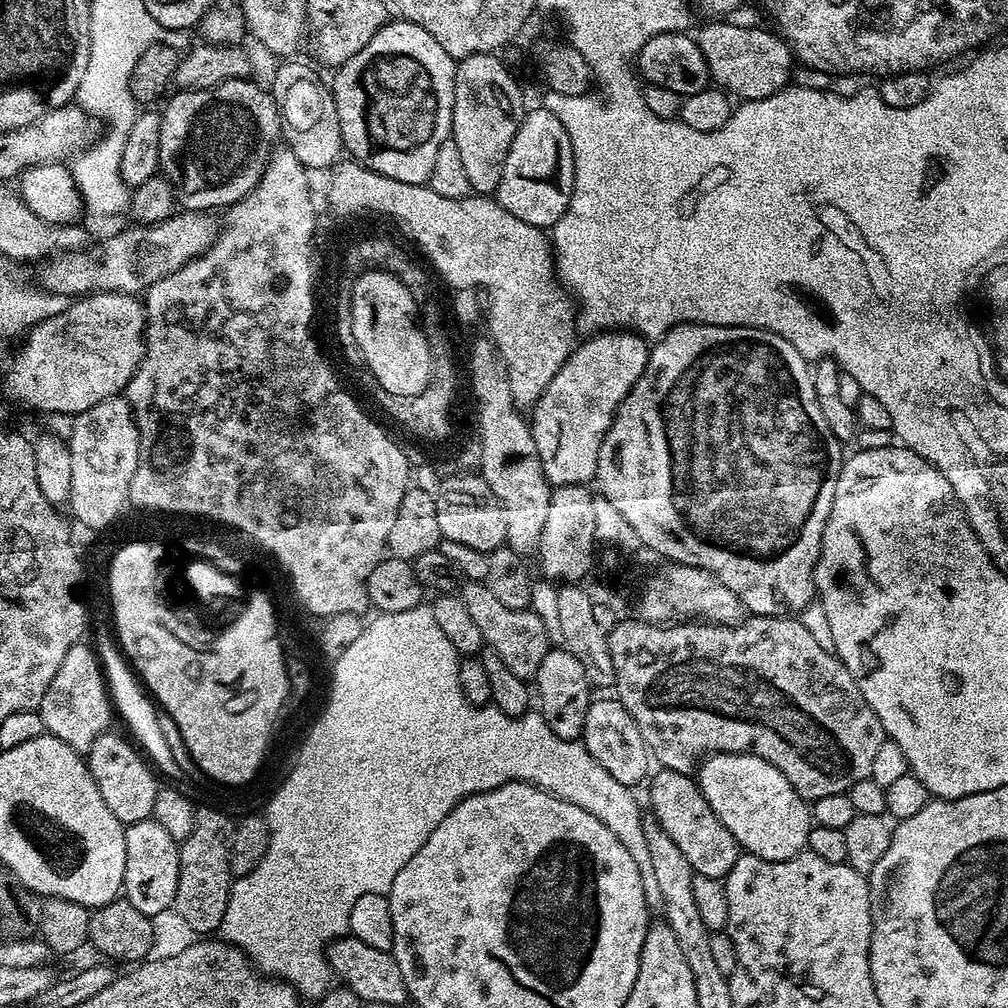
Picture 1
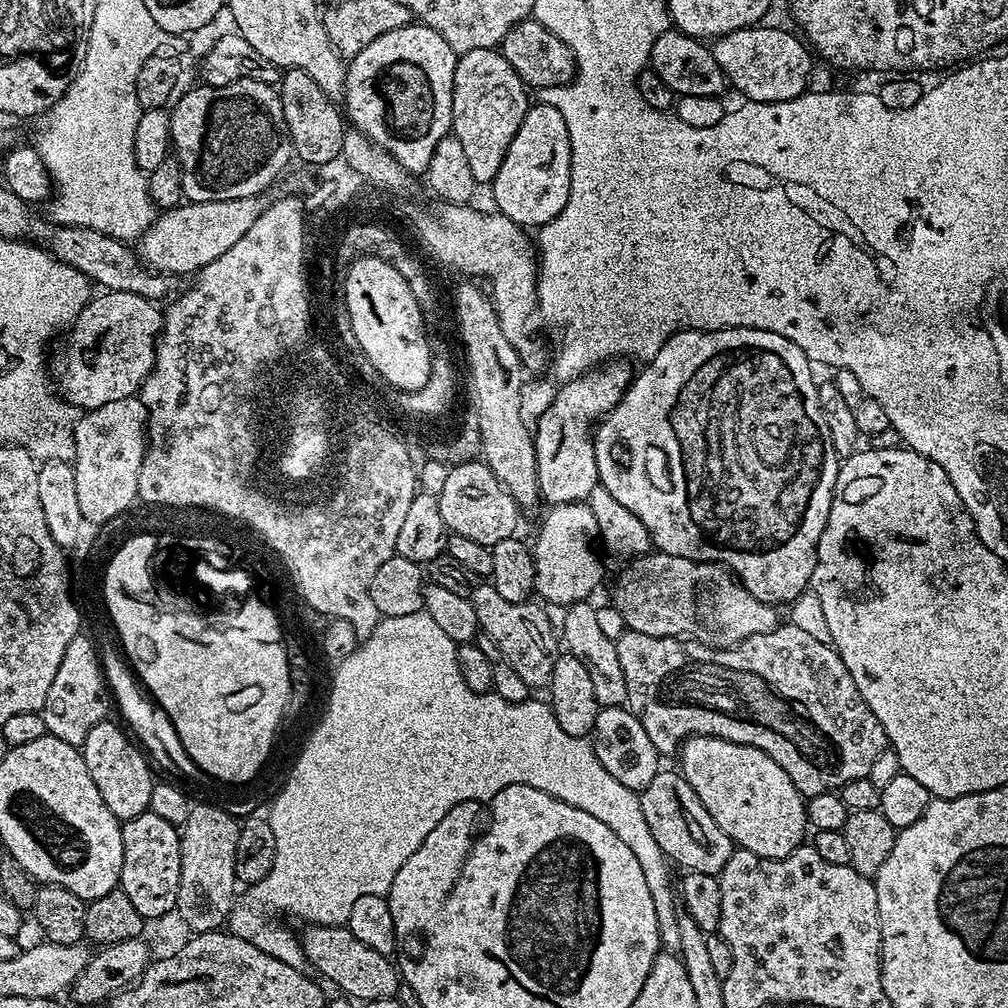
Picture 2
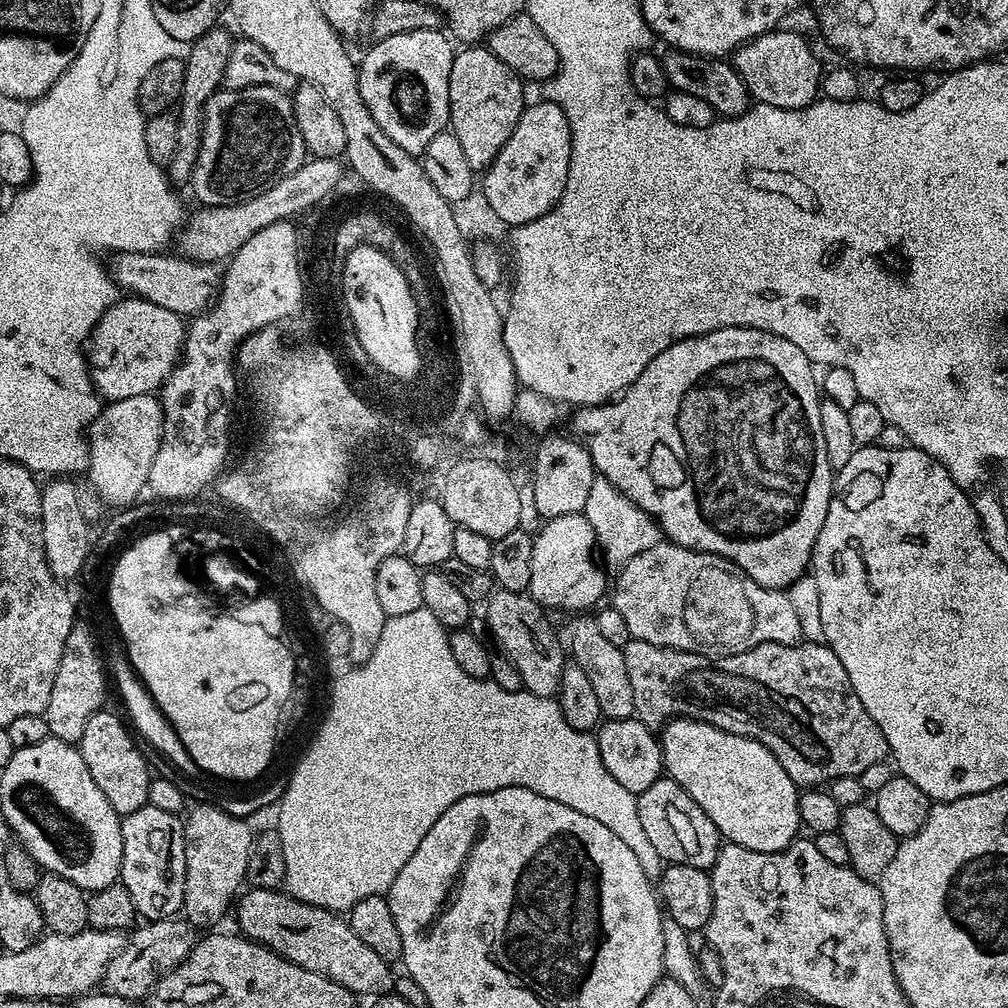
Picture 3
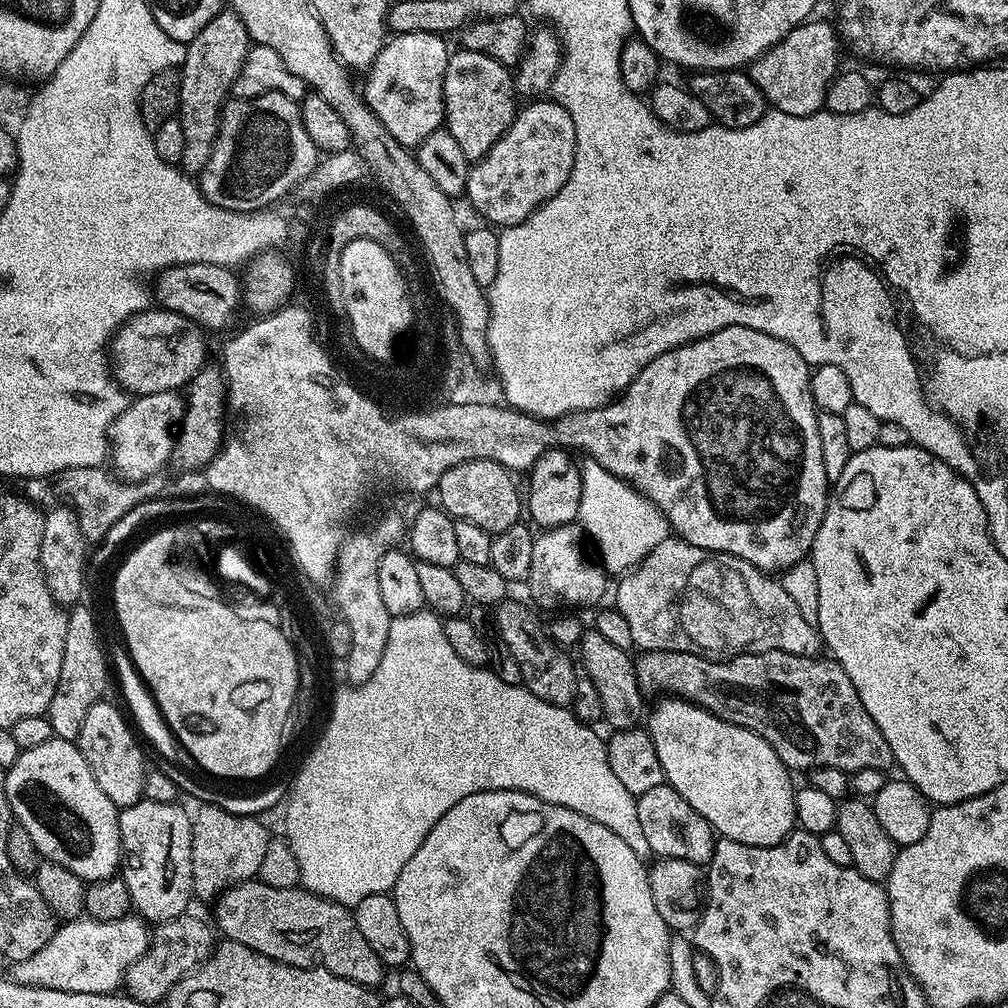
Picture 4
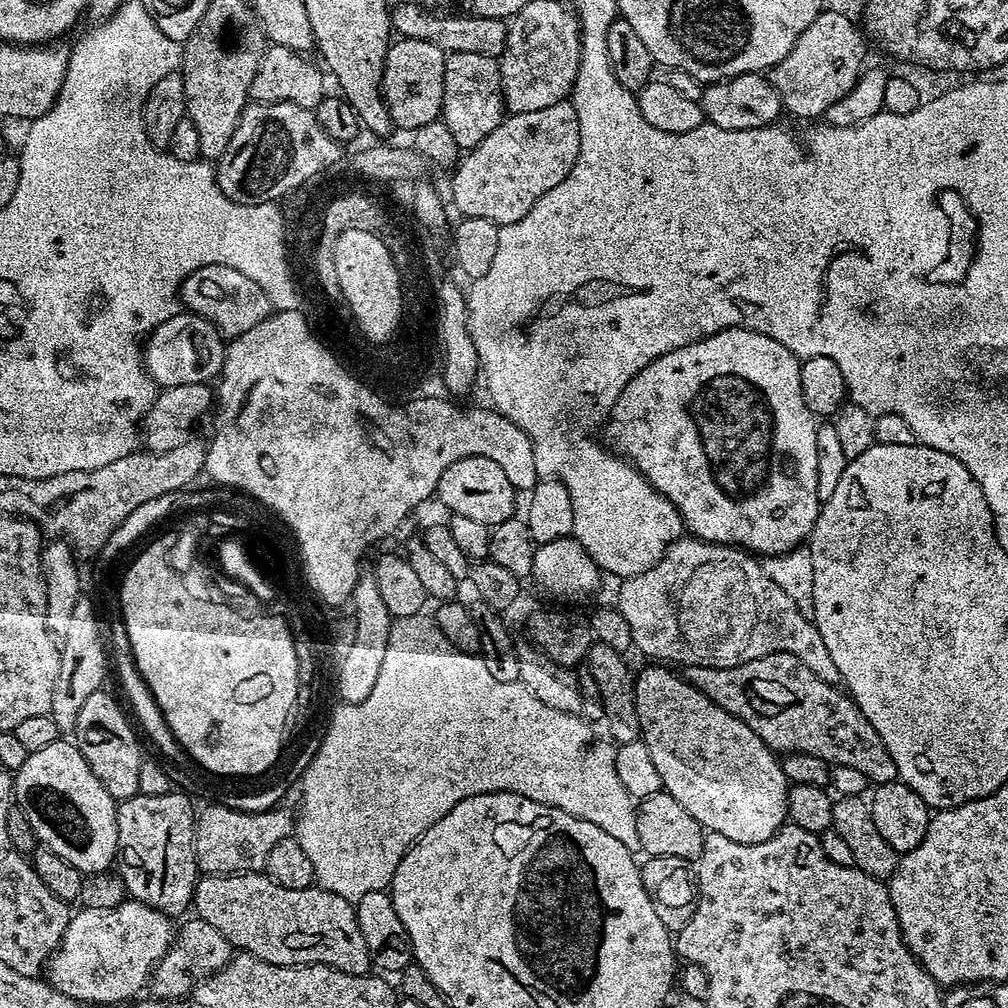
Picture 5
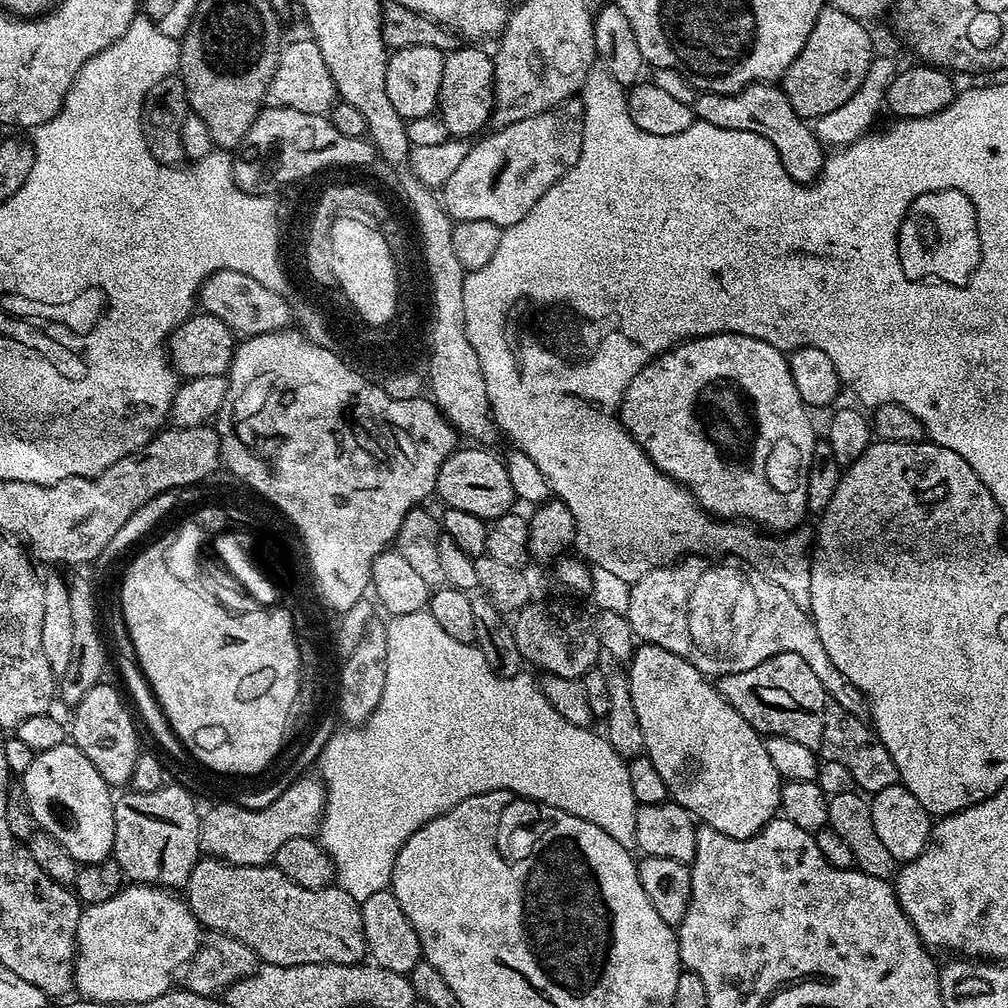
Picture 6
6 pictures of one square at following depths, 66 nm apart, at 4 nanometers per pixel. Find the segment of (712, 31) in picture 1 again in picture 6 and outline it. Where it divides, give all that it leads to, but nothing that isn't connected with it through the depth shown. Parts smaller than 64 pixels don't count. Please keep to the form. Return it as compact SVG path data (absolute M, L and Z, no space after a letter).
M825 6L820 11L806 46L782 77L786 98L801 118L815 122L849 101L858 90L874 59L872 36L864 28L867 27L861 21L850 18L850 14L842 14L837 8Z

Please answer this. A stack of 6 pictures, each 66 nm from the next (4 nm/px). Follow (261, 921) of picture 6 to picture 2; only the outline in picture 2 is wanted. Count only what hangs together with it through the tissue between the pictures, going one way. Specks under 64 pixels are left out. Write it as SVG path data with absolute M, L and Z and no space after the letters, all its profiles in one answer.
M314 924L302 936L302 947L309 965L313 964L326 979L341 988L345 997L353 1001L390 1000L402 988L402 977L397 965L389 957L378 954L378 950L370 950L354 938L354 934L346 926L326 926Z

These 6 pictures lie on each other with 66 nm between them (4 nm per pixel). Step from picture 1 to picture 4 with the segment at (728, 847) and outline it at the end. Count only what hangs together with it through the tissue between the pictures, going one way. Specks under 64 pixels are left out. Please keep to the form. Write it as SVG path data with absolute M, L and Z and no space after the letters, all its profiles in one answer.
M668 783L654 786L654 790L646 790L646 794L636 797L638 806L638 822L642 826L642 834L646 834L646 842L650 842L650 850L660 858L682 858L686 862L704 866L712 857L714 833L712 827L674 790Z

